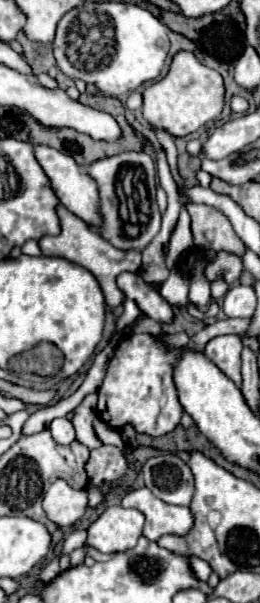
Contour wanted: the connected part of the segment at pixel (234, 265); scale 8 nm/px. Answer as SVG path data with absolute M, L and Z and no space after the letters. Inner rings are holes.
M218 251L216 261L206 267L206 275L208 275L210 281L212 281L216 275L224 275L224 279L226 279L228 283L236 283L238 277L240 277L240 273L242 273L242 269L244 269L244 267L242 267L242 261L240 261L238 257L230 255L230 253Z

